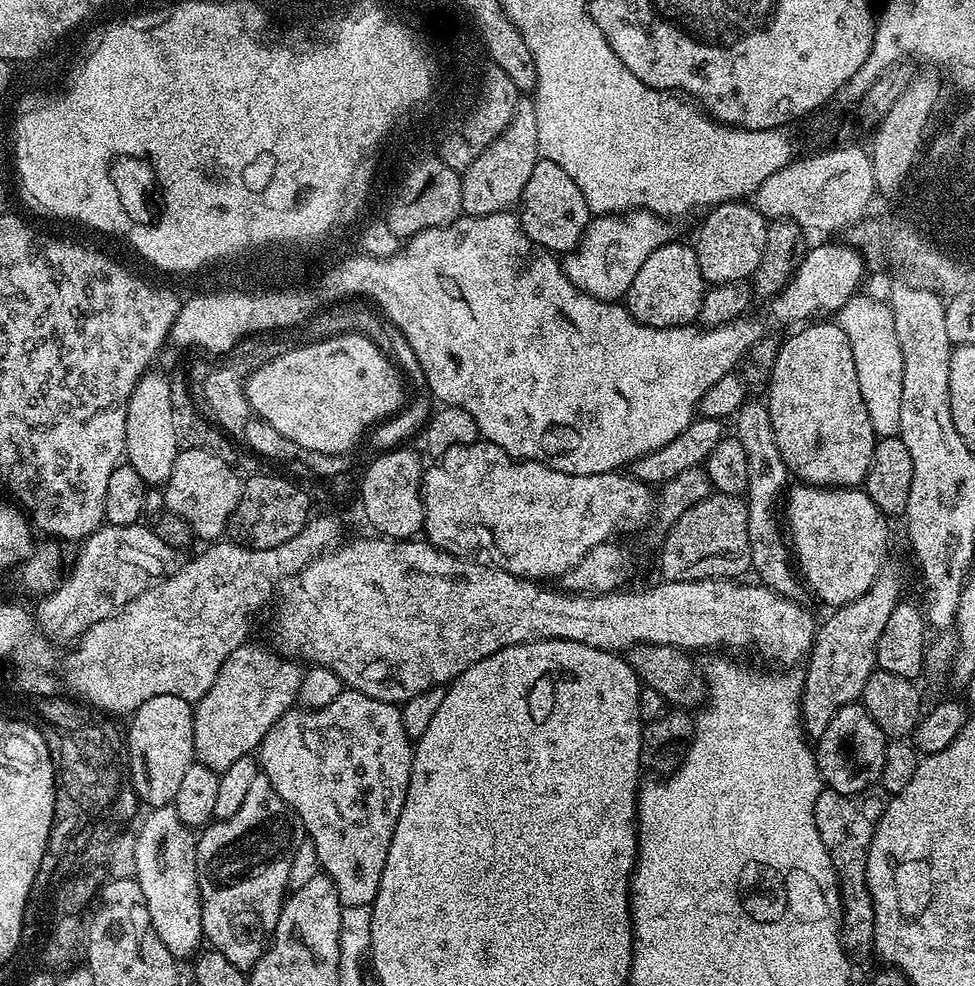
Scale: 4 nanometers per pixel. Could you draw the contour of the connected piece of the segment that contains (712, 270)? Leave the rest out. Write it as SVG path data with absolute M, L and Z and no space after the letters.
M750 202L717 204L708 214L700 224L700 233L694 239L698 266L705 281L709 285L747 281L756 272L758 262L762 262L769 221Z

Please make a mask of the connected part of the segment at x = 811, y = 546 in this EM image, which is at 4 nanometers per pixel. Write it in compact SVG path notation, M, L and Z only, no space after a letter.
M803 482L793 483L787 489L786 499L782 504L782 520L786 525L791 551L794 553L795 567L807 591L809 588L822 603L829 604L829 609L841 608L844 604L854 602L854 598L862 598L862 594L870 590L874 578L878 578L878 574L885 567L889 521L880 513L878 506L874 506L867 492L859 487L816 488Z

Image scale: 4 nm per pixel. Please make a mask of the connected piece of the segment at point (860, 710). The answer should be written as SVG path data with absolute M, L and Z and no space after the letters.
M863 703L842 706L842 710L838 710L834 718L830 718L830 726L822 730L814 748L821 780L827 787L847 796L871 789L882 774L885 743L884 731L880 729L878 722L874 722L874 718L870 718Z

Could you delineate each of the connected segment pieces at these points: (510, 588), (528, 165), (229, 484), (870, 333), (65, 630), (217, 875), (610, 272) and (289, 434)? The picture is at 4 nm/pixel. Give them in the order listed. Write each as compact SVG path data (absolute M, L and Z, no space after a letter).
M375 538L376 540L356 540L353 544L347 544L347 542L341 543L339 546L331 549L321 551L320 555L316 559L310 561L304 569L295 577L292 589L284 596L284 601L280 604L280 609L276 612L276 625L273 626L272 632L276 635L276 644L274 643L275 651L279 652L281 656L285 658L295 658L297 661L305 662L309 665L317 668L325 668L326 670L332 670L334 674L338 674L338 678L342 678L345 689L353 692L361 692L366 694L370 698L378 698L382 702L390 702L397 706L403 705L404 701L414 698L414 694L422 694L422 690L430 690L431 688L444 688L452 683L453 680L457 680L466 670L470 670L470 666L474 666L474 662L482 662L482 658L490 658L490 654L494 654L499 648L505 648L511 644L525 644L528 640L573 640L574 642L582 642L586 646L594 646L595 648L601 648L607 652L614 652L617 654L623 653L625 650L632 648L636 644L661 644L662 646L674 646L675 648L683 648L685 650L693 650L692 648L716 648L712 650L720 650L724 648L753 648L760 656L765 656L768 660L773 660L776 664L784 664L780 666L796 666L796 664L805 659L808 653L812 651L812 643L816 641L816 629L818 627L818 620L815 620L802 605L796 604L795 599L780 596L774 591L773 588L766 588L759 582L753 582L753 584L740 584L739 579L733 578L730 580L691 580L690 582L659 582L653 588L648 588L645 592L628 592L629 590L617 590L615 592L607 592L601 596L581 596L579 594L569 594L563 590L557 590L548 588L552 586L541 586L537 581L525 580L522 576L515 576L510 574L506 570L501 568L493 568L491 564L487 562L477 562L472 558L465 558L463 556L452 556L449 552L441 552L440 549L428 543L424 538L413 538L411 540L390 540L387 538Z
M522 98L514 110L514 118L500 132L500 137L468 168L463 169L460 185L462 186L461 213L466 216L485 216L515 209L520 202L522 190L534 171L537 160L541 159L538 146L538 118L536 102L532 98Z
M181 448L180 453L174 458L174 470L170 470L168 483L163 485L164 507L179 518L184 518L192 528L193 537L204 539L204 542L216 542L228 532L228 520L240 501L242 476L236 473L237 469L231 464L222 462L214 454L206 450L190 450Z
M857 294L847 300L843 308L836 313L836 322L844 329L850 342L856 344L854 350L855 370L858 371L859 389L862 390L863 402L867 413L870 414L871 425L877 437L894 436L900 431L901 416L901 388L902 388L902 362L904 355L898 344L897 330L894 329L894 314L887 301L876 300L865 294Z
M105 523L79 545L80 553L72 564L72 570L69 574L67 571L59 584L41 599L44 601L34 608L43 635L71 645L94 622L118 614L126 602L134 602L134 598L151 588L154 582L178 571L182 563L181 553L162 542L151 527L144 527L143 523L130 526Z
M259 774L254 778L254 782L250 785L250 791L246 793L246 798L242 802L235 814L230 814L230 818L225 820L216 820L207 825L199 833L196 842L196 873L198 874L198 886L200 887L200 905L202 906L202 926L204 927L204 940L207 941L215 951L222 954L222 958L226 958L226 962L234 962L234 966L241 970L250 970L258 962L258 958L262 958L262 954L267 950L273 934L276 933L278 926L278 918L280 911L286 899L286 893L289 891L288 879L290 878L290 862L294 862L294 854L296 847L306 838L306 833L302 822L296 817L296 812L289 804L282 799L274 790L274 786L270 786L270 782Z
M633 210L627 214L600 214L589 219L588 229L580 245L563 257L562 267L566 278L586 294L599 300L619 301L627 297L634 274L642 270L642 262L654 250L673 239L672 228L663 216L647 210Z
M346 331L328 340L304 342L254 369L243 385L251 411L297 448L351 453L364 431L387 420L406 400L397 365L362 333Z

